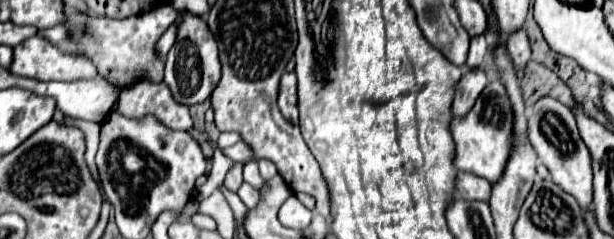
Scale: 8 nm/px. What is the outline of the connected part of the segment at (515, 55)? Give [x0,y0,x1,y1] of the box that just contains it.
[507,33,531,77]

